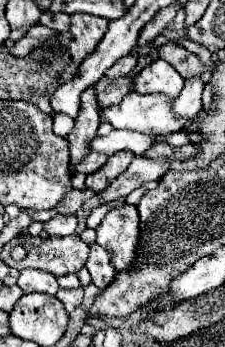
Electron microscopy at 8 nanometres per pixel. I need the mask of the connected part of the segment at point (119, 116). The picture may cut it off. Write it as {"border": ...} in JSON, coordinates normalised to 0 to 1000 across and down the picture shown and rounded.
{"border":[[[591,262],[591,268],[564,268],[564,280],[547,280],[547,291],[529,303],[458,314],[449,337],[476,343],[511,372],[573,372],[573,378],[680,383],[680,389],[751,389],[751,383],[778,383],[778,378],[858,378],[858,372],[876,372],[876,354],[911,337],[911,314],[893,314],[849,343],[813,343],[813,337],[787,337],[769,326],[769,285],[733,280],[724,268],[627,274],[627,268]]]}

